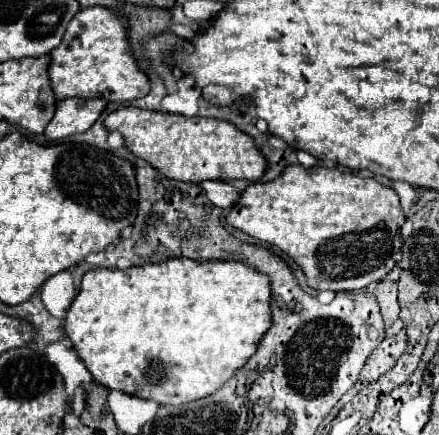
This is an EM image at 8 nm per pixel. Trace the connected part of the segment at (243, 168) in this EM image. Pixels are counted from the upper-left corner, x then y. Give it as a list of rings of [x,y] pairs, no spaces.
[[[124,106],[114,112],[110,112],[104,118],[104,128],[108,132],[118,130],[124,138],[124,146],[136,156],[146,160],[152,168],[162,172],[170,180],[180,180],[180,182],[194,182],[200,184],[204,180],[234,180],[234,178],[244,178],[244,180],[258,180],[266,172],[266,160],[262,158],[260,150],[254,148],[254,142],[248,134],[236,130],[230,122],[226,120],[216,120],[216,118],[186,118],[180,114],[166,114],[166,112],[156,112],[156,110],[142,110],[134,106]]]

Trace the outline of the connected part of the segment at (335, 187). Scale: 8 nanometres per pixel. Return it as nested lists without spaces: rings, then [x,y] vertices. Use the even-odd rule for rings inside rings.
[[[288,164],[276,180],[250,184],[226,214],[226,222],[288,254],[302,268],[310,288],[318,292],[354,292],[380,282],[382,276],[394,268],[392,254],[398,252],[402,244],[400,228],[404,224],[404,210],[396,192],[374,178],[360,178],[340,172],[338,168],[328,170],[324,166],[304,168],[302,164]]]

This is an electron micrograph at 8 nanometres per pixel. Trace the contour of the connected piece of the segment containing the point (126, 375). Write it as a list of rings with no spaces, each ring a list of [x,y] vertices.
[[[170,258],[160,264],[132,266],[128,270],[94,268],[84,274],[82,288],[66,310],[64,332],[94,382],[158,404],[182,404],[216,392],[232,378],[234,370],[248,362],[270,326],[268,302],[268,276],[236,260],[194,262]]]

